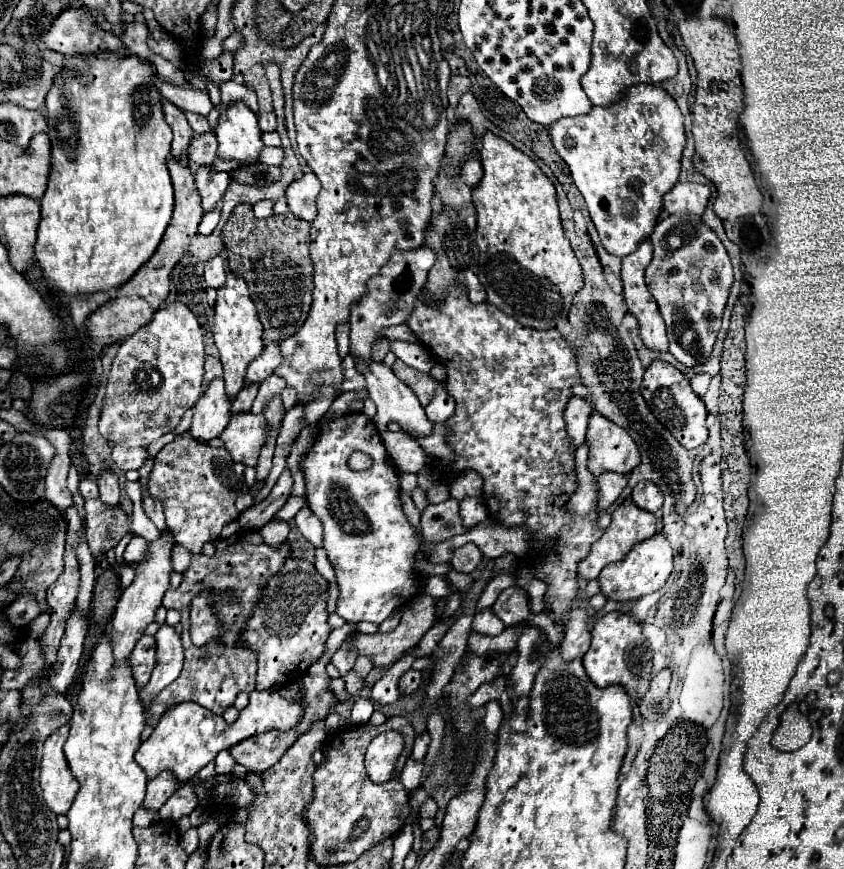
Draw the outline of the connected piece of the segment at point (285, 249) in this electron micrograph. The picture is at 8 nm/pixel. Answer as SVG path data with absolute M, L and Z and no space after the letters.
M237 205L227 225L223 227L223 241L229 253L229 269L243 277L263 323L263 343L277 343L301 329L311 309L313 291L313 263L309 257L309 229L311 225L297 219L291 211L257 219L251 205Z

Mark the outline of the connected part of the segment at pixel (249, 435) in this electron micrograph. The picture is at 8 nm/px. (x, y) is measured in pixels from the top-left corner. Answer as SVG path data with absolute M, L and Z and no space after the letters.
M263 413L233 415L219 439L225 443L225 449L231 453L233 461L255 467L259 451L267 441L267 419Z

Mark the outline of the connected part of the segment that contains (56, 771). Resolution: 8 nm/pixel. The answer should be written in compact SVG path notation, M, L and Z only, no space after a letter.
M69 725L55 731L43 747L43 759L41 759L41 775L39 783L43 789L43 799L49 811L55 815L67 815L71 809L71 803L75 799L75 793L79 791L79 783L73 777L65 753L63 743L69 735Z

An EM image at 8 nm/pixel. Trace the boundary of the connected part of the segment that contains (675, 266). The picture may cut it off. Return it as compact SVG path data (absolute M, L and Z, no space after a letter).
M687 213L667 215L659 221L651 243L653 261L645 271L645 283L665 319L669 353L685 367L705 363L717 341L723 309L733 285L733 267L727 249L701 217Z

